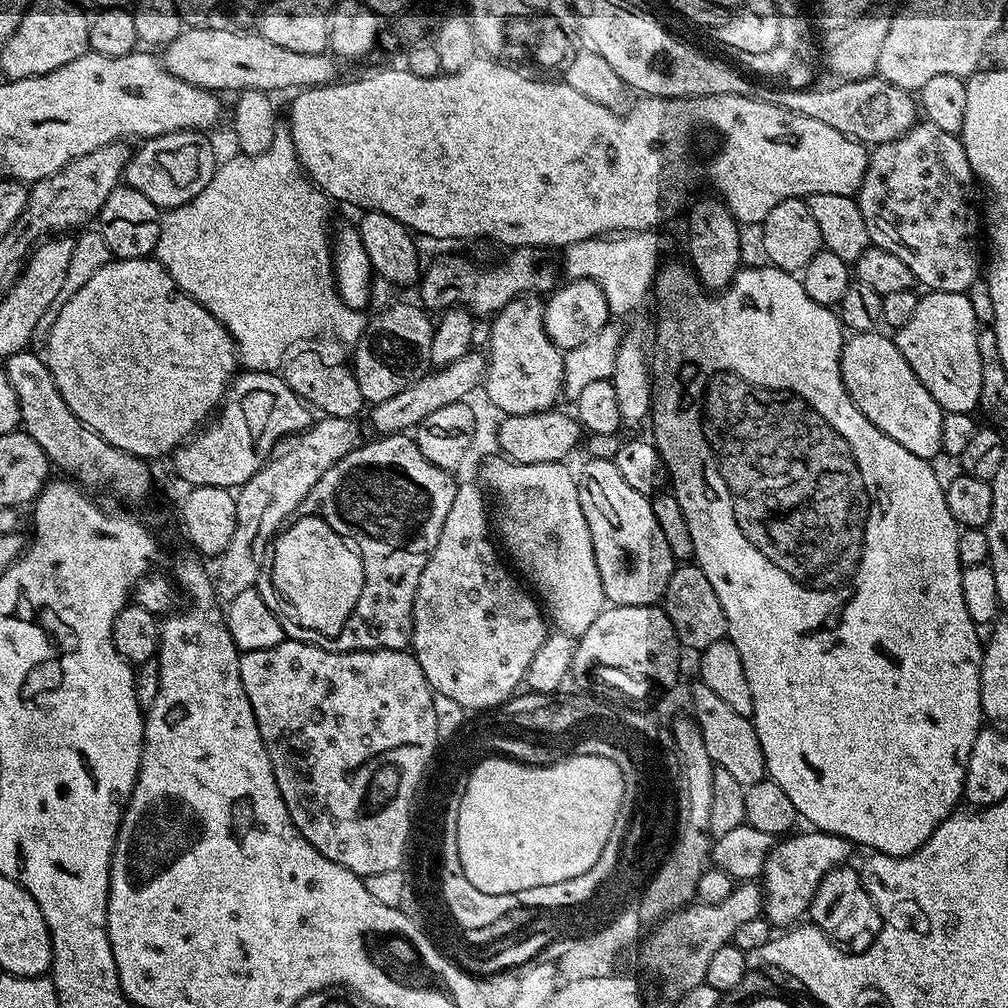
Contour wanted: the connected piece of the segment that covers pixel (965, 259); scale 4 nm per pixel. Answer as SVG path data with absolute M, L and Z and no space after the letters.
M917 122L902 138L882 142L869 151L866 174L858 193L868 239L894 258L902 258L925 289L933 292L967 293L968 287L982 276L982 220L972 205L978 188L964 142L954 132L941 130L927 122Z

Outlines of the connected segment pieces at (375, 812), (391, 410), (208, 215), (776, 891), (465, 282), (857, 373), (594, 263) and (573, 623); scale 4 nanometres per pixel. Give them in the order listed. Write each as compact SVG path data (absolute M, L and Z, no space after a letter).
M285 640L278 646L270 646L270 650L254 650L246 652L240 658L240 677L246 690L246 698L250 698L250 706L254 710L254 718L258 722L258 730L262 734L262 742L266 746L266 754L270 754L270 762L274 770L274 778L278 782L278 790L286 802L286 810L294 822L294 826L326 857L338 862L338 866L346 866L355 876L365 877L374 874L386 874L386 870L394 870L405 862L404 851L410 847L409 824L407 822L408 799L416 777L420 775L421 765L436 756L436 723L434 722L434 693L428 685L426 674L422 674L422 666L418 666L415 655L411 651L398 650L362 650L361 652L331 652L322 650L313 644L301 640Z
M470 350L462 358L458 358L453 364L445 368L436 368L420 377L406 390L398 390L394 398L386 398L386 402L378 402L371 405L368 420L372 423L373 433L380 436L395 436L407 433L415 429L416 425L426 418L426 414L434 414L434 410L441 406L450 406L450 402L463 400L464 396L474 387L482 384L484 369L486 367L486 356L483 351Z
M277 123L274 130L274 142L270 142L270 147L262 154L246 156L235 154L228 161L221 163L215 174L206 182L206 186L189 204L183 204L177 208L169 208L161 215L160 233L154 253L155 259L159 260L161 266L174 278L174 282L188 296L194 297L201 306L210 310L222 326L232 335L233 342L236 343L238 360L249 372L276 372L282 362L286 348L300 339L310 339L321 337L327 334L338 340L344 346L355 345L356 340L364 332L366 316L363 311L346 306L342 298L336 292L336 275L332 272L332 242L330 239L330 228L328 232L328 204L329 197L325 196L300 167L300 159L294 150L294 138L290 134L287 123Z
M807 831L801 836L792 834L781 839L773 847L764 863L762 873L763 915L773 926L795 925L801 919L799 916L803 917L807 913L810 902L814 898L814 890L818 890L818 882L822 882L822 878L830 870L847 865L848 855L854 851L850 841L841 836L835 836L832 832Z
M513 248L505 260L483 268L464 256L440 256L437 260L427 261L418 281L420 288L419 303L425 309L439 314L453 306L467 308L473 317L491 318L510 301L529 294L548 294L557 287L558 260L547 248Z
M880 330L853 332L845 339L844 349L840 351L842 382L854 406L858 406L858 410L862 410L864 417L874 426L878 426L882 434L894 438L894 442L910 450L910 454L918 454L918 458L929 462L935 461L935 456L939 457L942 452L942 418L945 411L938 406L938 402L934 402L926 386L922 386L922 382L916 377L906 358L902 358L895 339L891 335L883 336L883 334L888 335Z
M656 230L646 232L629 232L627 234L609 234L607 236L596 236L592 240L583 240L577 244L569 244L562 252L562 272L569 281L578 279L589 279L597 283L602 293L606 296L611 315L616 318L624 318L627 312L632 312L647 296L650 296L650 287L653 285L656 273L661 267L660 255L664 252L668 240Z
M497 454L481 464L478 480L496 499L494 516L500 519L498 540L502 548L504 543L506 556L508 551L507 559L514 568L516 563L515 571L530 585L547 619L551 623L553 620L559 631L578 638L598 618L606 601L594 562L590 526L586 526L582 502L578 502L578 476L567 466L564 462L517 464Z

